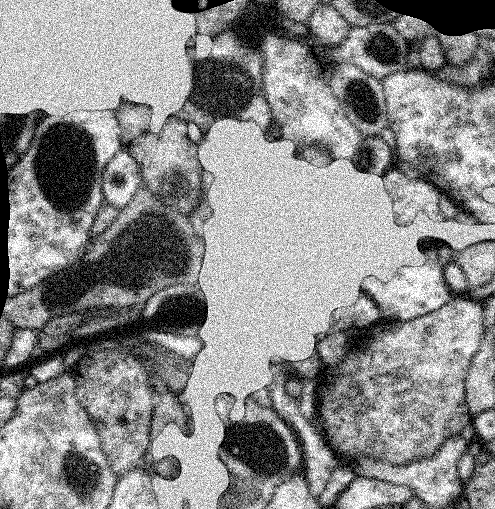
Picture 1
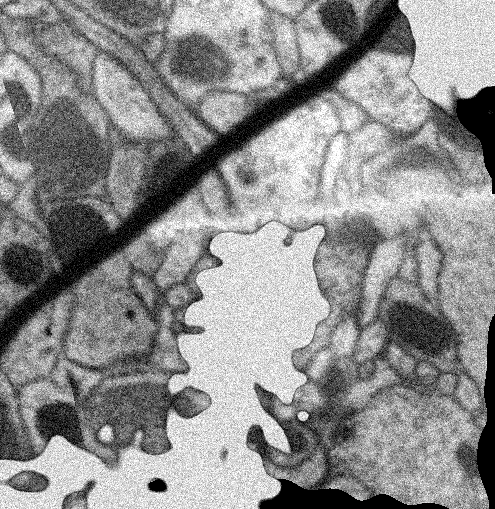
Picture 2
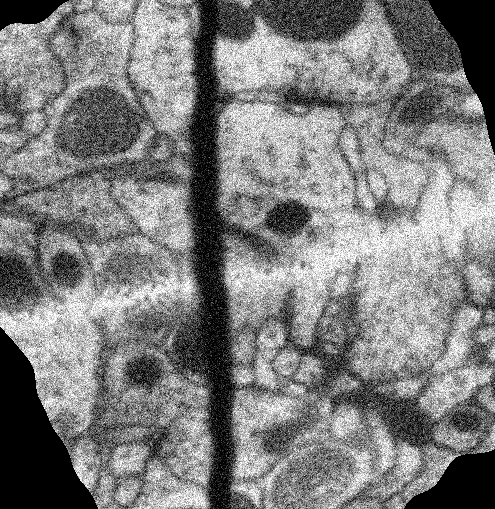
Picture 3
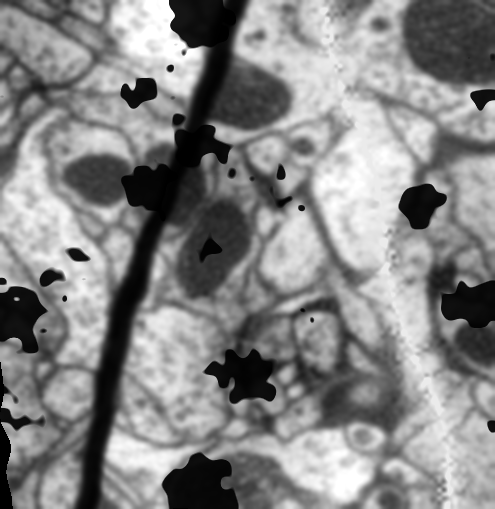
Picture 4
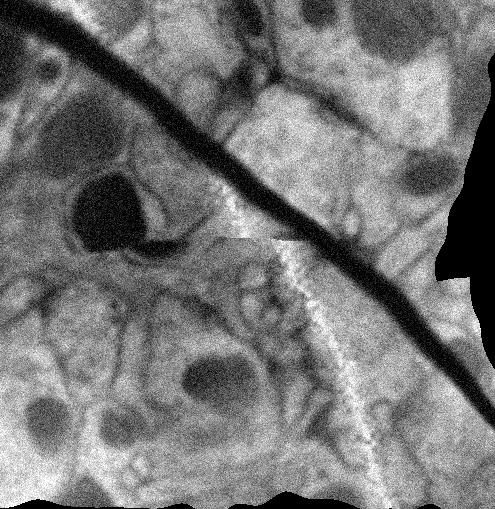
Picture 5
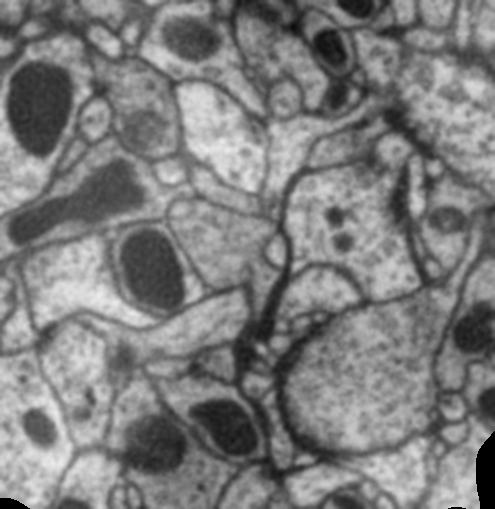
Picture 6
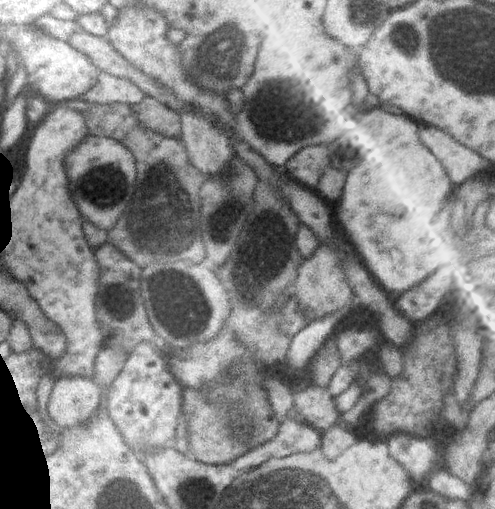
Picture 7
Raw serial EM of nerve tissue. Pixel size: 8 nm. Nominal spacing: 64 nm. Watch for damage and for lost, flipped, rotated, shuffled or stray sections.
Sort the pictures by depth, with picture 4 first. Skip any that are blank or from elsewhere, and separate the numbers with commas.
4, 7, 2, 3, 5, 1, 6

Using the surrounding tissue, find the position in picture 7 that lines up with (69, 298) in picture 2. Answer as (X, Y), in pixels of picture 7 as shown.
(195, 403)

